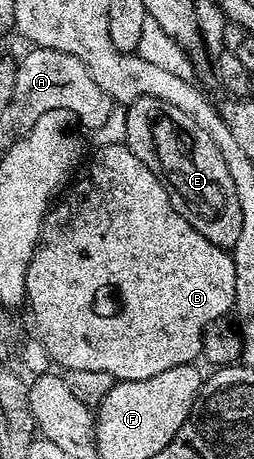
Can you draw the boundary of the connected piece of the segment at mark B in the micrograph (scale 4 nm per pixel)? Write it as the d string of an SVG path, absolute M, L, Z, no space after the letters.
M124 143L109 144L92 149L82 167L81 173L70 183L69 189L62 195L59 201L52 205L43 220L43 227L39 233L39 243L33 252L33 260L29 260L29 268L25 276L25 288L27 289L26 305L31 306L31 318L35 321L37 341L45 348L45 352L51 358L56 367L64 371L85 368L92 372L109 372L121 382L129 380L149 380L149 376L157 376L160 372L169 372L169 368L192 365L202 355L203 334L207 327L215 322L226 319L235 308L235 289L237 288L237 276L235 275L234 257L224 247L213 244L201 236L173 208L169 200L169 192L161 184L161 180Z

